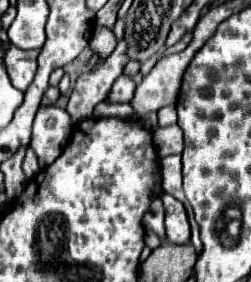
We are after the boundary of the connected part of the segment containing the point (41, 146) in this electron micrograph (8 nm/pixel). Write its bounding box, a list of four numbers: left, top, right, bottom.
[30,105,70,169]

